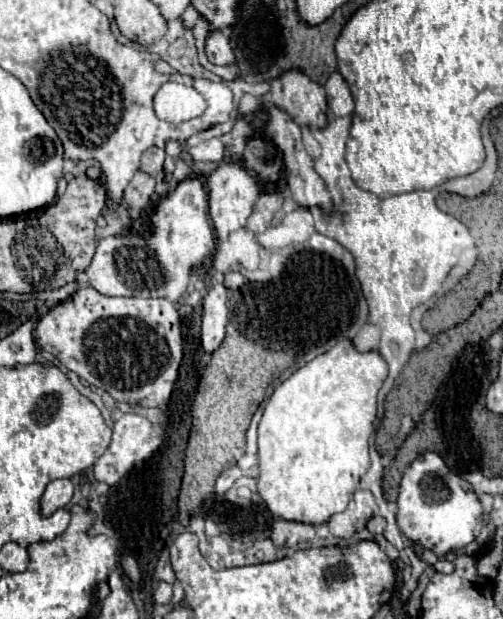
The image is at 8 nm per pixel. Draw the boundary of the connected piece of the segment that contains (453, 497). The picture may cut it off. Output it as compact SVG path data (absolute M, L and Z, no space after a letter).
M422 453L406 467L396 503L396 523L402 535L430 549L434 555L446 555L468 547L484 527L484 509L472 485L466 479L456 479L438 453Z

